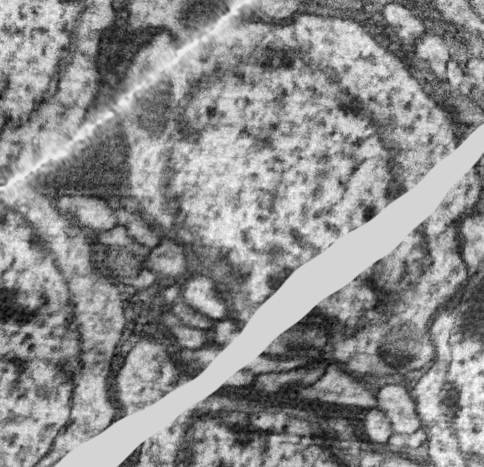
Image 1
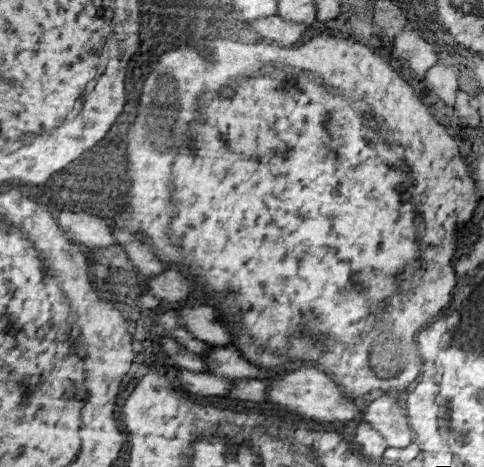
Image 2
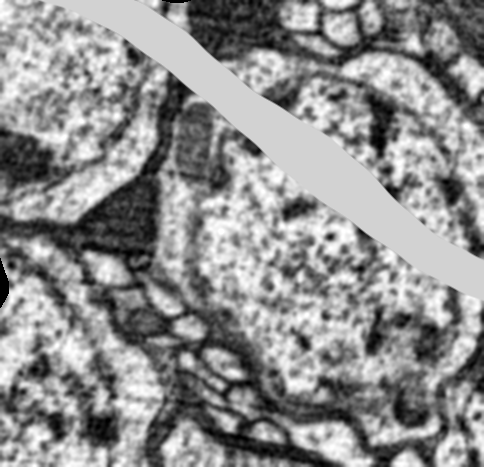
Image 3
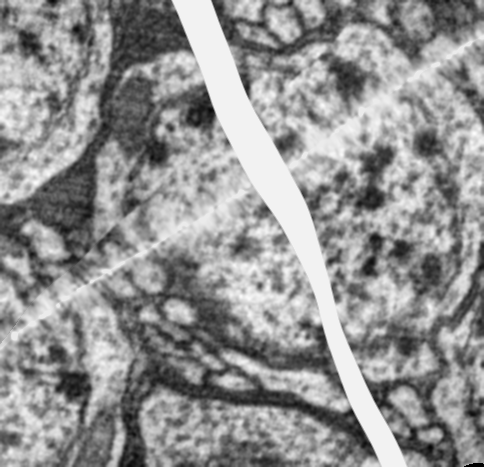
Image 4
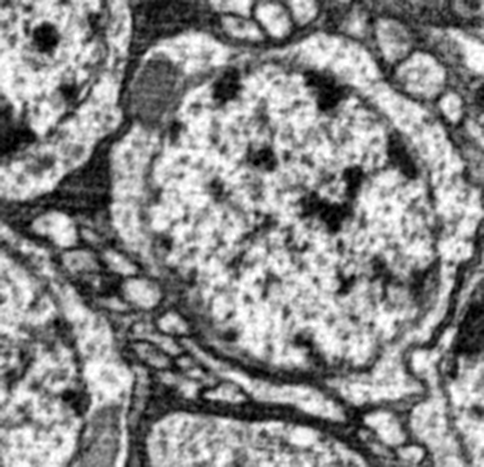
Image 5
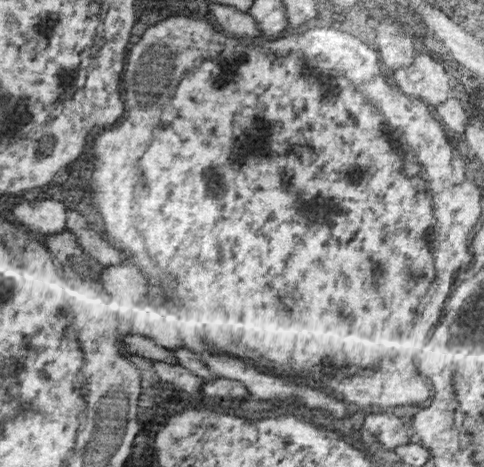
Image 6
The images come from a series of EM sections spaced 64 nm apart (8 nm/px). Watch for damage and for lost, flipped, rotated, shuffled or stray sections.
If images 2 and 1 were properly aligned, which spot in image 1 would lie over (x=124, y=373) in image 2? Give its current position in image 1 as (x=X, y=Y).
(x=117, y=348)

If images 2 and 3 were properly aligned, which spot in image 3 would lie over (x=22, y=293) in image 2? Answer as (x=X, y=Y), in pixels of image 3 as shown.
(x=49, y=337)

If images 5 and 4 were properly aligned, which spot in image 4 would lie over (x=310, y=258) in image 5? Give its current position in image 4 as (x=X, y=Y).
(x=336, y=236)

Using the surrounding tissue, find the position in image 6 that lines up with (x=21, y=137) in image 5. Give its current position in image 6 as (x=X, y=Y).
(x=18, y=123)

